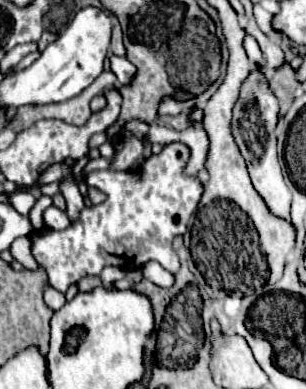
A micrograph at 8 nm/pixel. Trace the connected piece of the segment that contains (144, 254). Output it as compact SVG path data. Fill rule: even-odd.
M167 144L159 156L153 154L147 158L139 172L91 172L93 186L105 192L107 200L101 206L83 208L79 220L67 230L43 230L31 234L31 252L47 272L49 284L65 292L69 284L75 284L83 276L99 274L103 266L125 266L127 270L127 266L139 268L149 260L157 260L165 270L175 274L179 270L179 258L169 242L187 230L189 218L203 194L203 186L193 176L183 174L187 160L187 146Z

